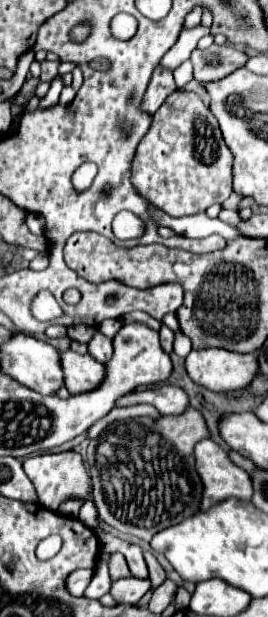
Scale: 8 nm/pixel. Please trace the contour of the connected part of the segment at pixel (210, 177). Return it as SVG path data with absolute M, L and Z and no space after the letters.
M172 92L166 104L154 114L148 134L138 144L132 162L132 184L136 190L150 200L156 208L164 210L168 216L190 216L204 212L212 204L222 204L232 192L232 152L224 144L221 130L214 114L202 104L194 92Z

